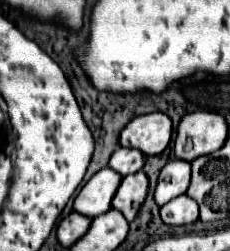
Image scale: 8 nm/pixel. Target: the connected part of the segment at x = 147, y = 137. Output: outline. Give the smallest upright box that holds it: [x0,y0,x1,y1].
[119,112,171,156]

